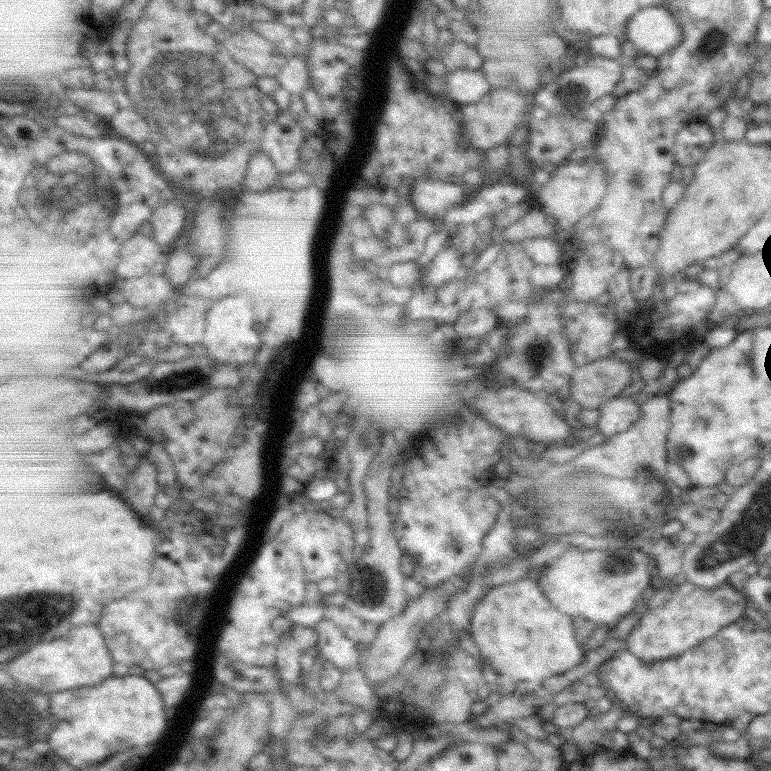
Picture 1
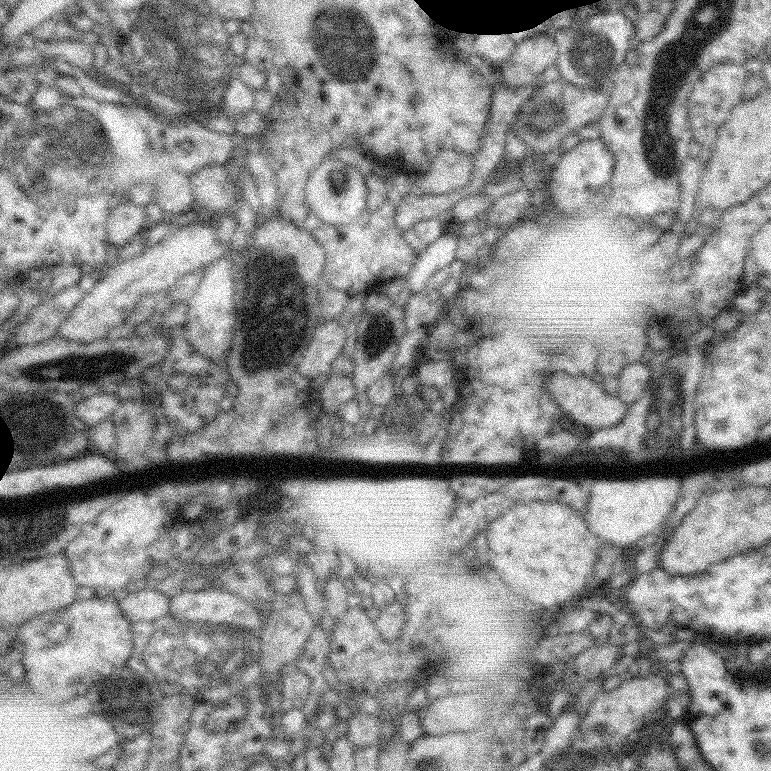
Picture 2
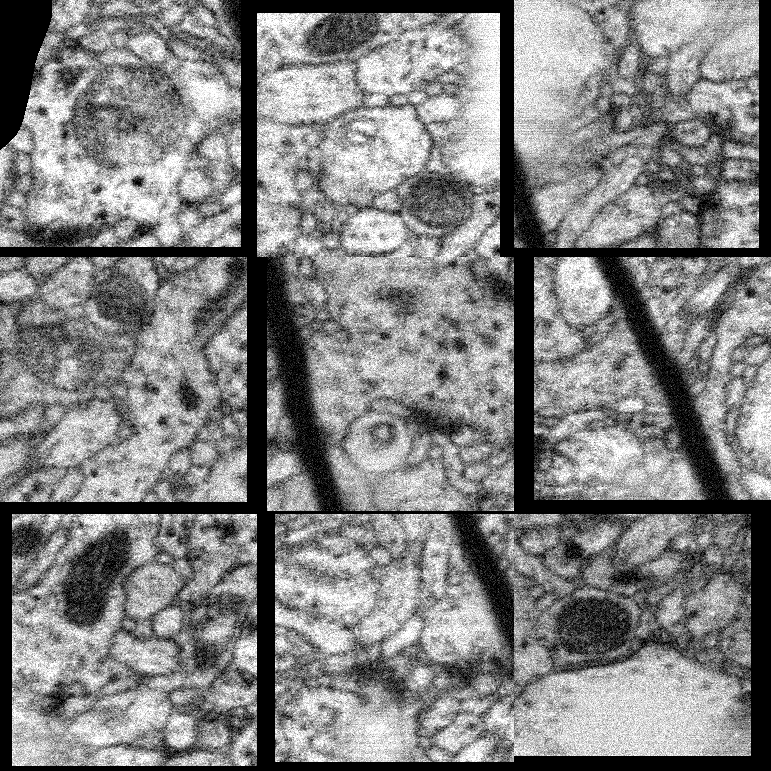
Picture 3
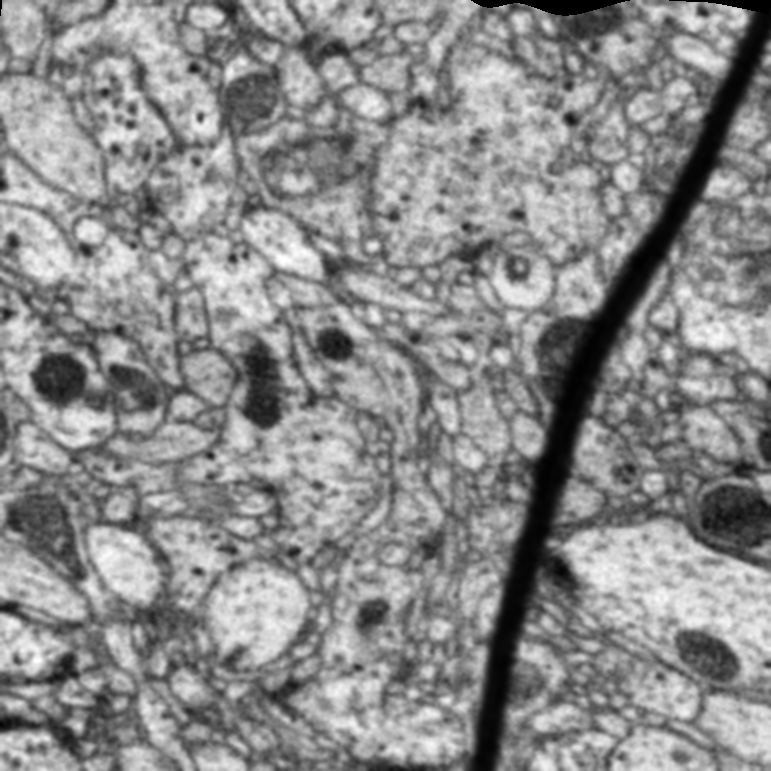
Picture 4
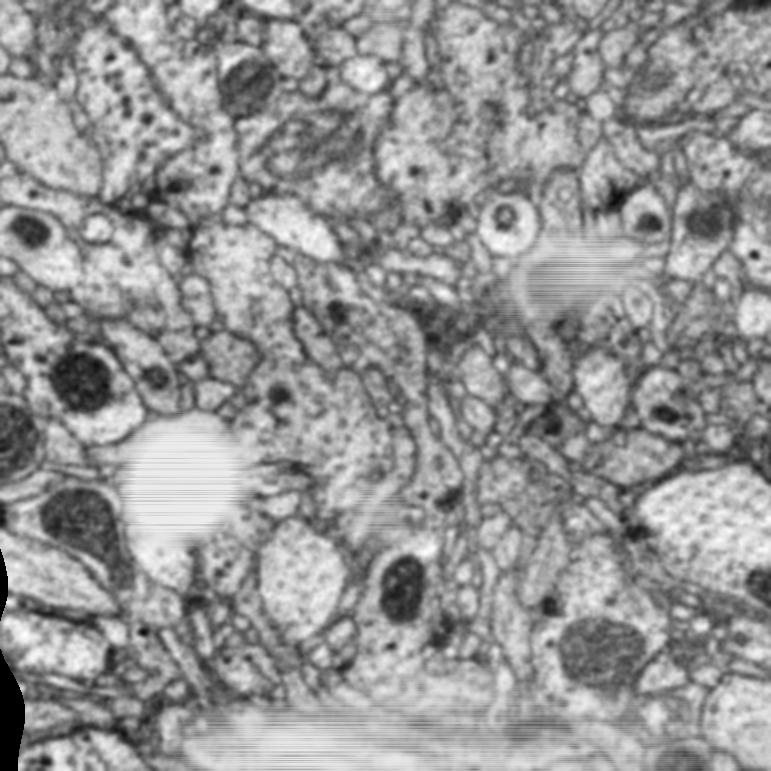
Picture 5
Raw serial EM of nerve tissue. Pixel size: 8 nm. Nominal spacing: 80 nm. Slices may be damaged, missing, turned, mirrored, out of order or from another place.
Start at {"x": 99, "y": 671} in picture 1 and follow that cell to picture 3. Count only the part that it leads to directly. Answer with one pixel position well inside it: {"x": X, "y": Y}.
{"x": 304, "y": 94}

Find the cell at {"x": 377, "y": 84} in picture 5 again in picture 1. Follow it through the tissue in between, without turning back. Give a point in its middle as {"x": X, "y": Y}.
{"x": 466, "y": 87}

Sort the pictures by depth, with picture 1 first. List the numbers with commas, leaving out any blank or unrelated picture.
1, 2, 3, 4, 5

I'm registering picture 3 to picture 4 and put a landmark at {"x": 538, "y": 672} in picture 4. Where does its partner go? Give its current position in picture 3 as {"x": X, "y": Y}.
{"x": 280, "y": 566}

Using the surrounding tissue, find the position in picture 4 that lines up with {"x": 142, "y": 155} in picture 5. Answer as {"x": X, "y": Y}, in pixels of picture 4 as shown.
{"x": 140, "y": 163}

